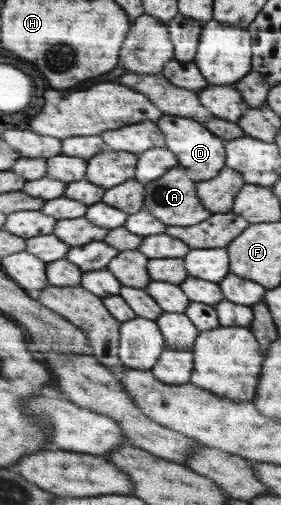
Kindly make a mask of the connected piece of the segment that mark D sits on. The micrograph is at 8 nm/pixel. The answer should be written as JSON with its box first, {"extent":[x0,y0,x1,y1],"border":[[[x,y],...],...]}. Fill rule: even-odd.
{"extent":[159,115,227,182],"border":[[[166,115],[159,118],[160,130],[164,130],[164,138],[168,138],[168,150],[172,150],[172,154],[176,154],[176,158],[180,158],[179,166],[186,170],[187,174],[195,182],[208,181],[218,174],[218,170],[222,170],[227,166],[226,142],[220,140],[219,135],[212,134],[203,123],[196,122],[191,118],[179,117],[176,115]]]}

